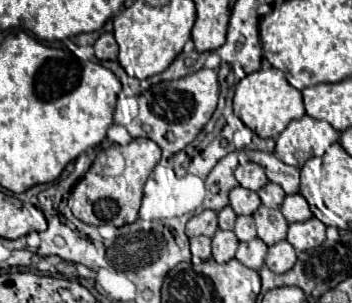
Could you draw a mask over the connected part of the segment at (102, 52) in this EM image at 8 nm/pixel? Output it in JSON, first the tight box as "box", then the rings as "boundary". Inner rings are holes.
{"box":[95,33,119,61],"boundary":[[[103,33],[97,41],[95,41],[95,57],[105,61],[105,59],[117,59],[117,53],[119,53],[119,47],[117,47],[117,41],[113,37],[113,33]]]}

